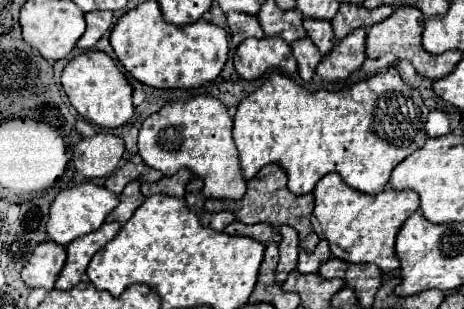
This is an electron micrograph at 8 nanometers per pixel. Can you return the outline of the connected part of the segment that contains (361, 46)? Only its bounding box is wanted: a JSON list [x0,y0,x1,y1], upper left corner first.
[316,28,366,82]

